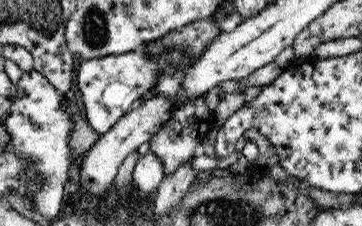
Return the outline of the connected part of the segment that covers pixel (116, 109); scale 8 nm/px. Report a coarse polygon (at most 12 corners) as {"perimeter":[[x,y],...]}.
{"perimeter":[[176,50],[78,61],[91,128],[105,134],[137,105]]}

